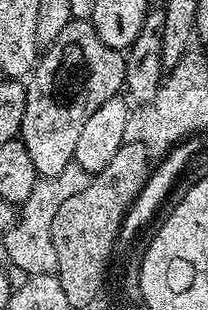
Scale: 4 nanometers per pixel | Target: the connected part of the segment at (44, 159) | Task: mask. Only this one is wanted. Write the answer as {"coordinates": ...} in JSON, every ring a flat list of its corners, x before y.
{"coordinates":[[72,19,67,23,58,37,38,56,37,63,25,85,25,110,21,120,19,140,27,147,27,155,31,155,31,163,35,163,38,178,57,176,63,171,63,167,73,161,79,134,87,124,88,117,102,103,107,103,107,99,118,96,124,84,125,59,122,50,107,47,107,43,99,39,92,20]]}

